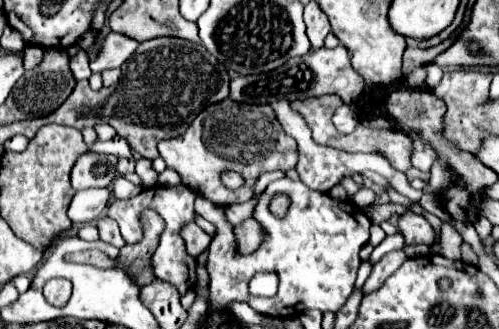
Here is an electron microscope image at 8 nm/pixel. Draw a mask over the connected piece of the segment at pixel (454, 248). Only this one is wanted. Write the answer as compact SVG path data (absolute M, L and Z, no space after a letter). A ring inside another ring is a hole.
M447 220L441 224L441 254L451 260L461 260L461 234L455 230L455 226Z

